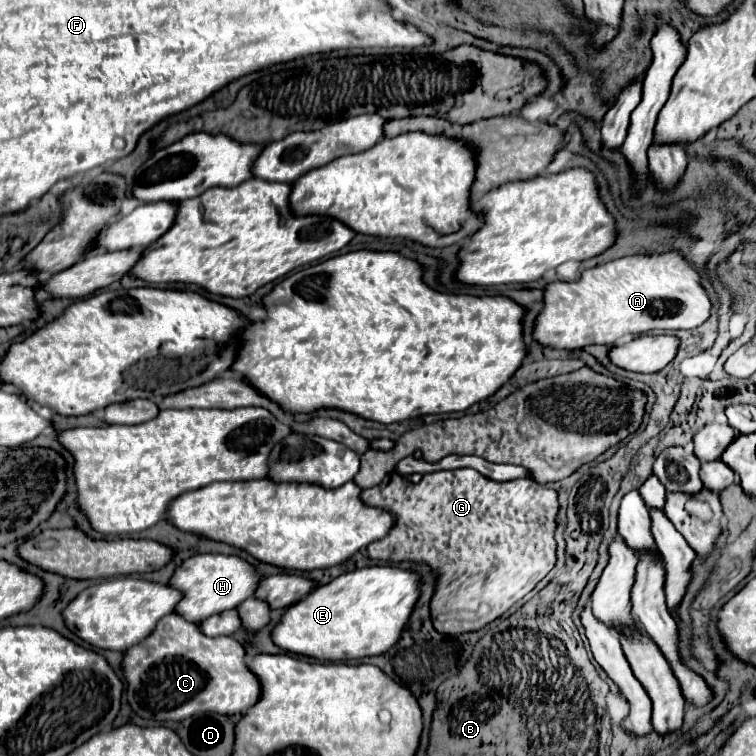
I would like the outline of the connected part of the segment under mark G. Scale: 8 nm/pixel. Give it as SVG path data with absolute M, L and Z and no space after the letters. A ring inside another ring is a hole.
M474 468L438 470L424 474L418 484L412 484L398 474L388 474L382 484L362 490L360 500L366 506L388 510L394 516L394 530L386 538L366 546L366 554L380 562L416 562L430 566L436 574L436 588L430 600L430 618L436 632L446 636L458 636L464 632L476 632L502 616L520 598L524 598L552 568L556 562L556 492L530 478L518 478L510 482L494 482L484 478Z

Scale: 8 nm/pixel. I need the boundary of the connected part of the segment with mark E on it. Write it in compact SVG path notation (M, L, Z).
M366 566L344 572L290 606L274 626L272 642L288 654L328 662L378 656L394 646L398 630L406 626L406 616L410 616L420 594L418 588L420 578L414 572L392 566Z

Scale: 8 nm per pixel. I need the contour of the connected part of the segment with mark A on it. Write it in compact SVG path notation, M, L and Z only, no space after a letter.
M680 252L626 256L584 270L576 282L550 282L544 288L544 308L536 316L532 338L552 350L574 350L590 344L614 346L624 334L650 330L696 328L710 316L712 302L700 286L700 276Z

